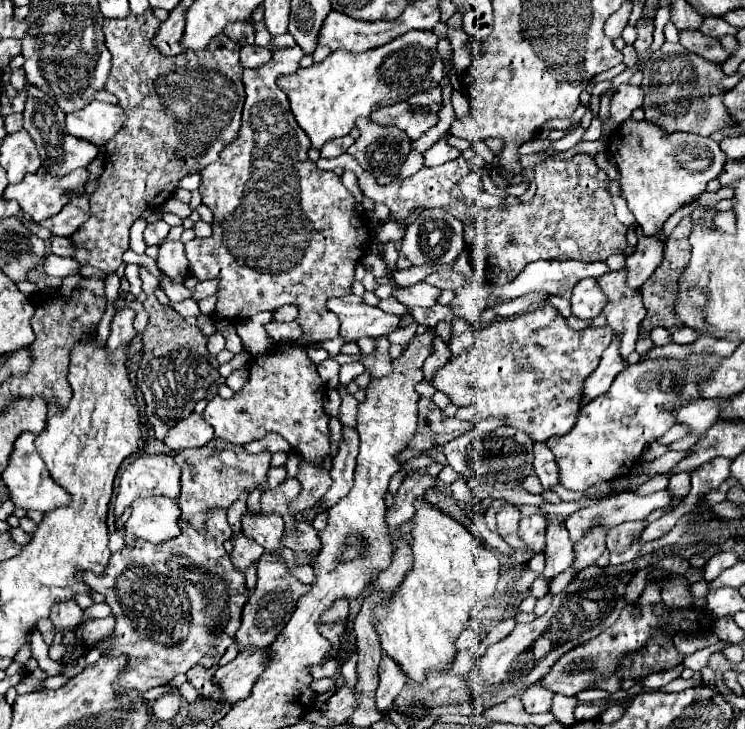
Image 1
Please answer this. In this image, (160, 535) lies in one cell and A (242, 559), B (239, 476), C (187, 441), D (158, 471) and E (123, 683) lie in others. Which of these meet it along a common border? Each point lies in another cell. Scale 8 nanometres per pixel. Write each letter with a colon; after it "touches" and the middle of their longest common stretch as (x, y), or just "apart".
A: apart
B: touches (179, 508)
C: apart
D: touches (155, 496)
E: touches (156, 543)

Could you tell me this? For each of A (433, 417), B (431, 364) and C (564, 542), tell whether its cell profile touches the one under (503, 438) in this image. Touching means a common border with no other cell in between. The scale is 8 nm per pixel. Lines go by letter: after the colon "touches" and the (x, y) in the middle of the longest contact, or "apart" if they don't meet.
A: touches (456, 437)
B: apart
C: apart

